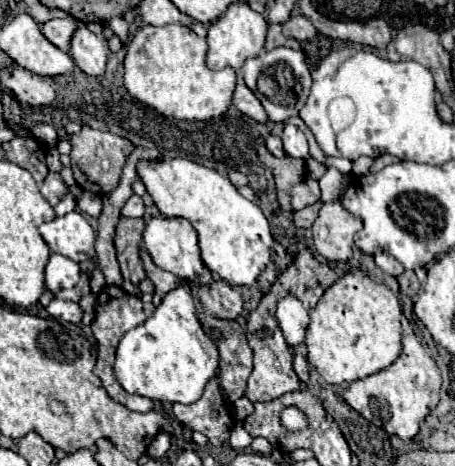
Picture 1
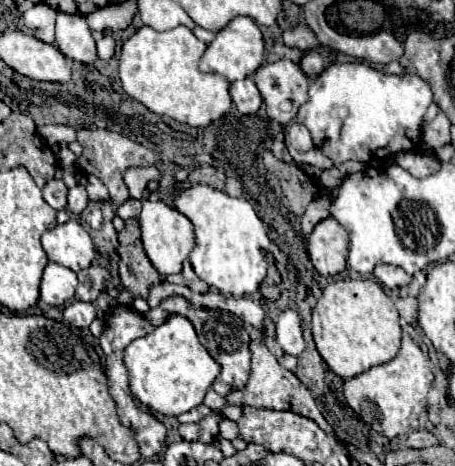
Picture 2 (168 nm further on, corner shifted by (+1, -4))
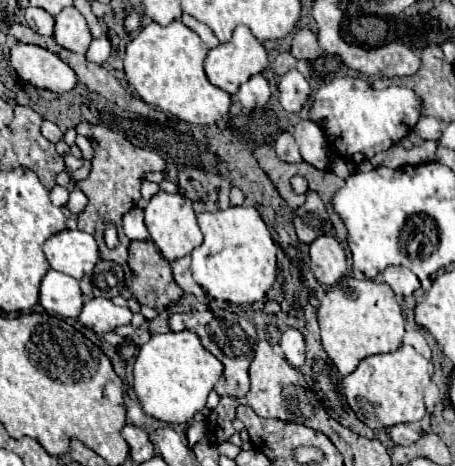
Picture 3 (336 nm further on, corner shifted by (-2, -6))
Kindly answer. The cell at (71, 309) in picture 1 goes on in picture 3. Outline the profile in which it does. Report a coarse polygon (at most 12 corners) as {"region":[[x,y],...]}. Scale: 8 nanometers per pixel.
{"region":[[106,298],[84,304],[78,322],[96,334],[130,324],[132,312]]}

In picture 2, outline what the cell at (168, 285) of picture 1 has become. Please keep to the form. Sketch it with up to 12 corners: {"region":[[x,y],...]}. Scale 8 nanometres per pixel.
{"region":[[181,296],[145,314],[161,326],[171,314],[195,326],[219,362],[213,390],[227,396],[249,380],[249,334],[227,310],[193,308]]}

